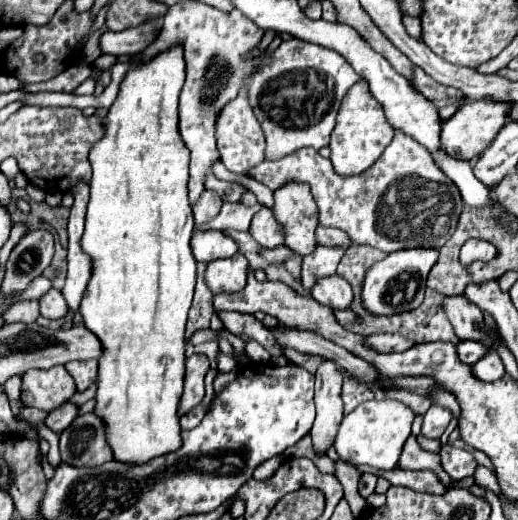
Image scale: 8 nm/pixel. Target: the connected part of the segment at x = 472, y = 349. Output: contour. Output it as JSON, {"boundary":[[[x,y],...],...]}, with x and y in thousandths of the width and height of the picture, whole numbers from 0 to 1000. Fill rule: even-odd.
{"boundary":[[[890,656],[882,663],[882,675],[886,675],[886,690],[894,690],[894,698],[917,702],[932,683],[944,679],[944,667],[936,667],[925,656]]]}

